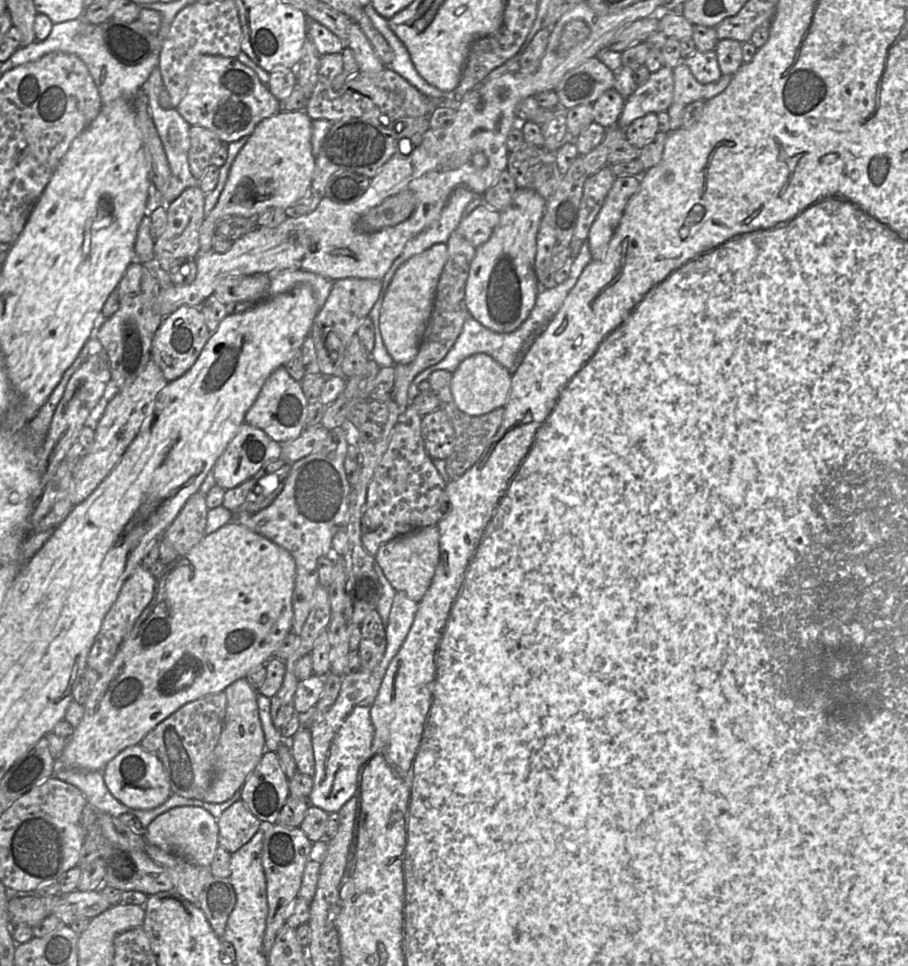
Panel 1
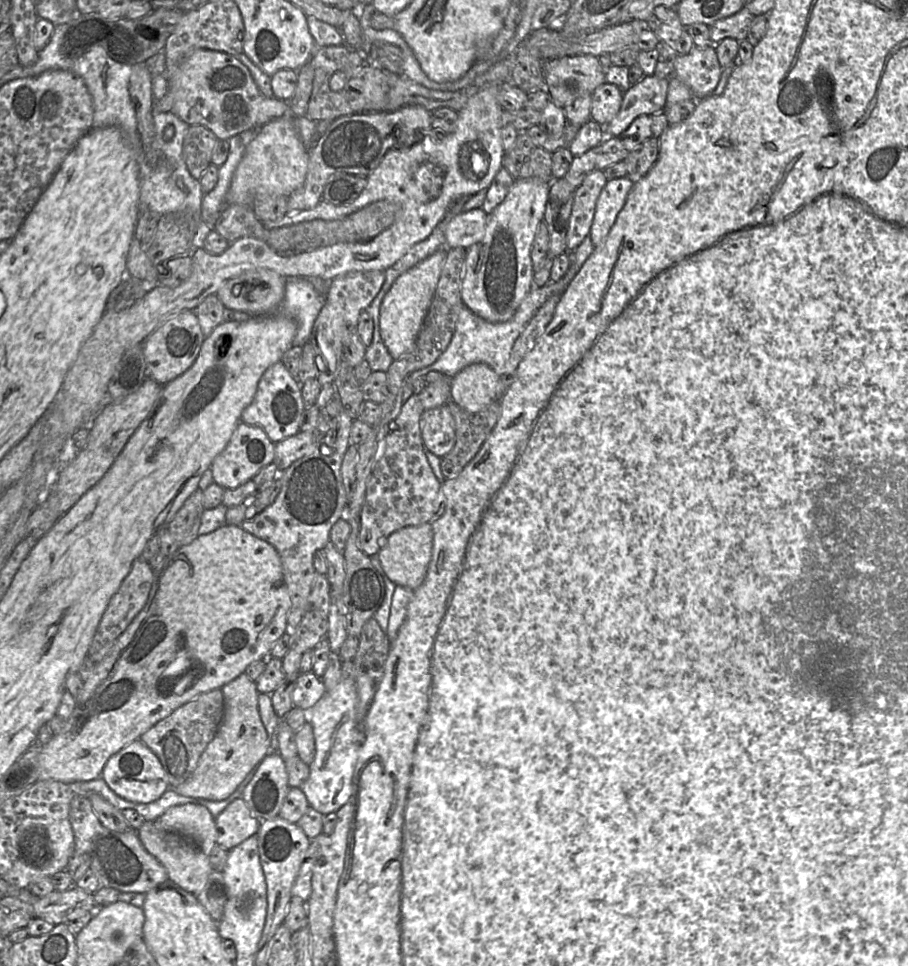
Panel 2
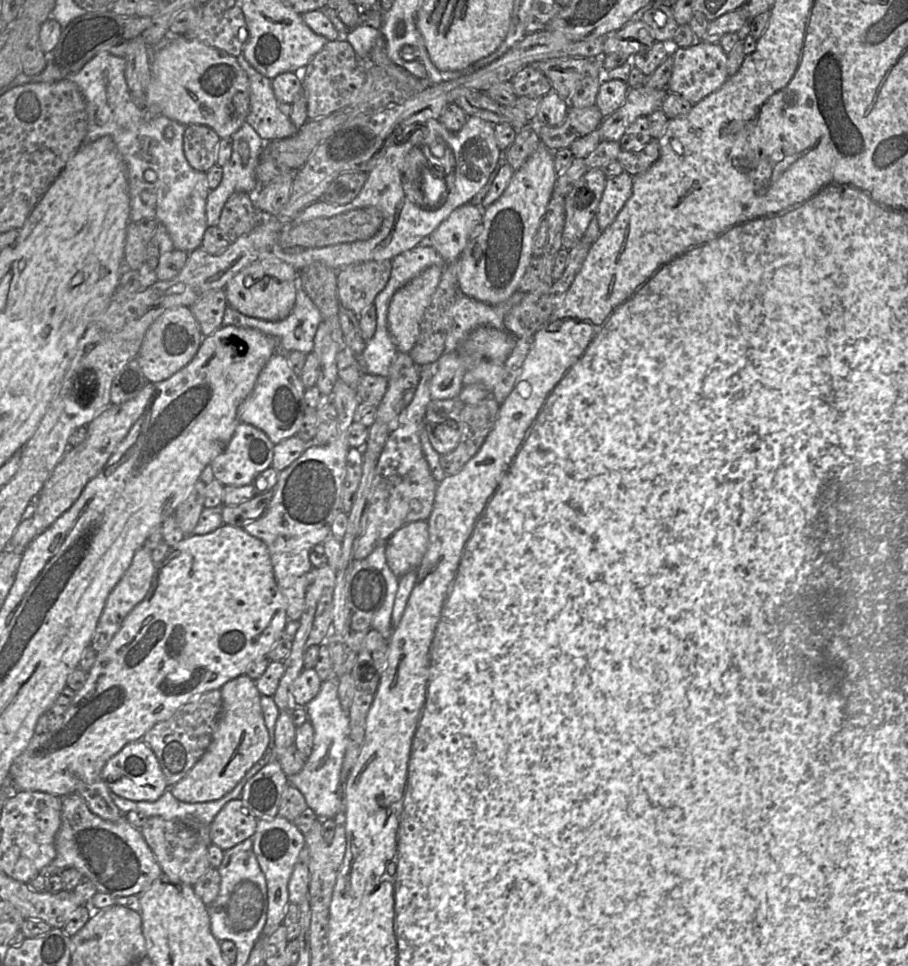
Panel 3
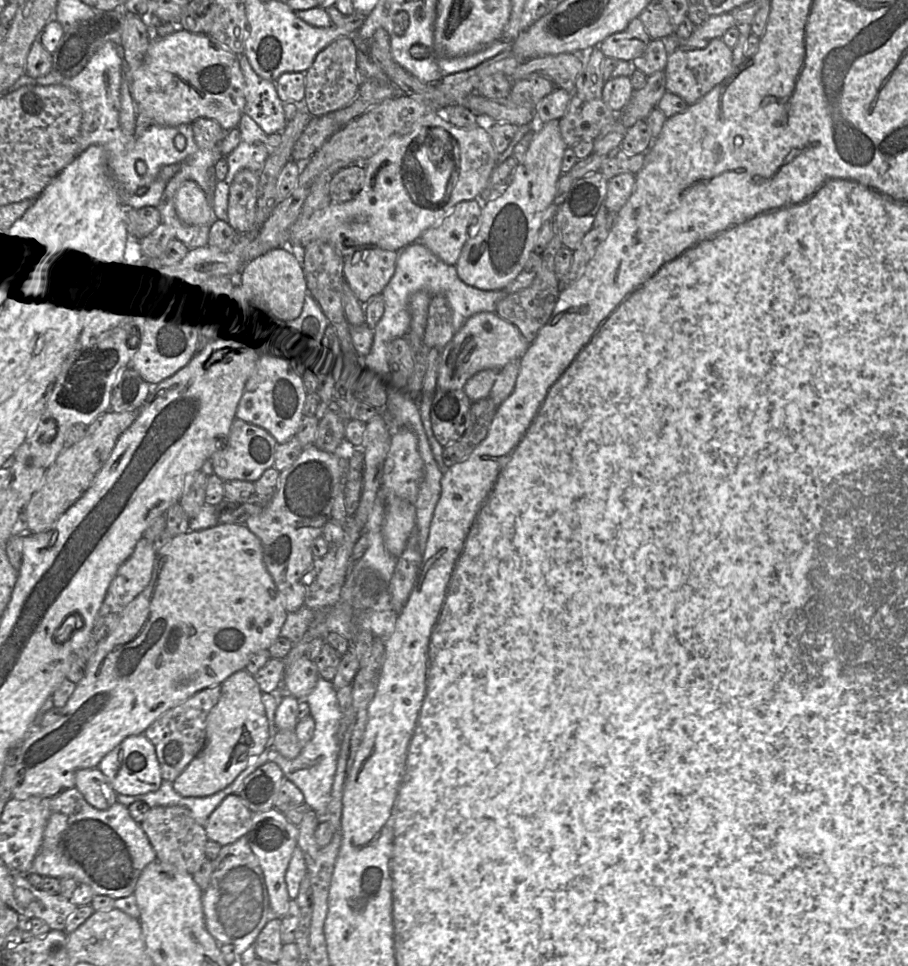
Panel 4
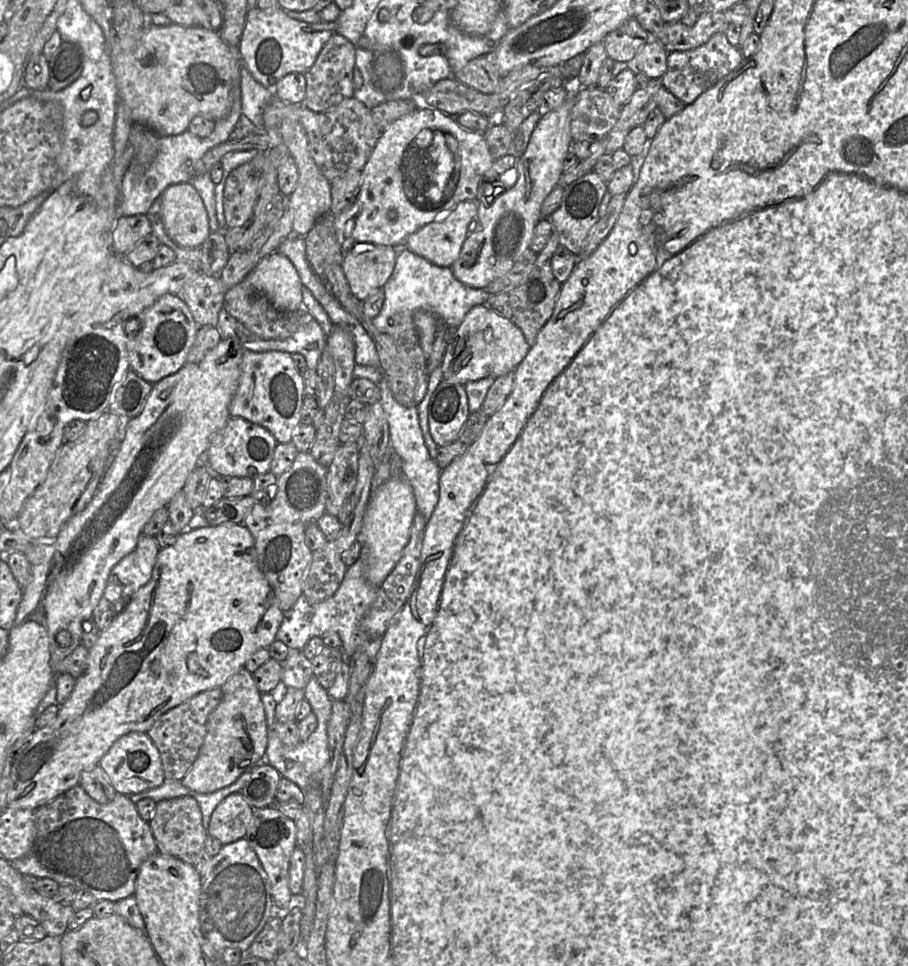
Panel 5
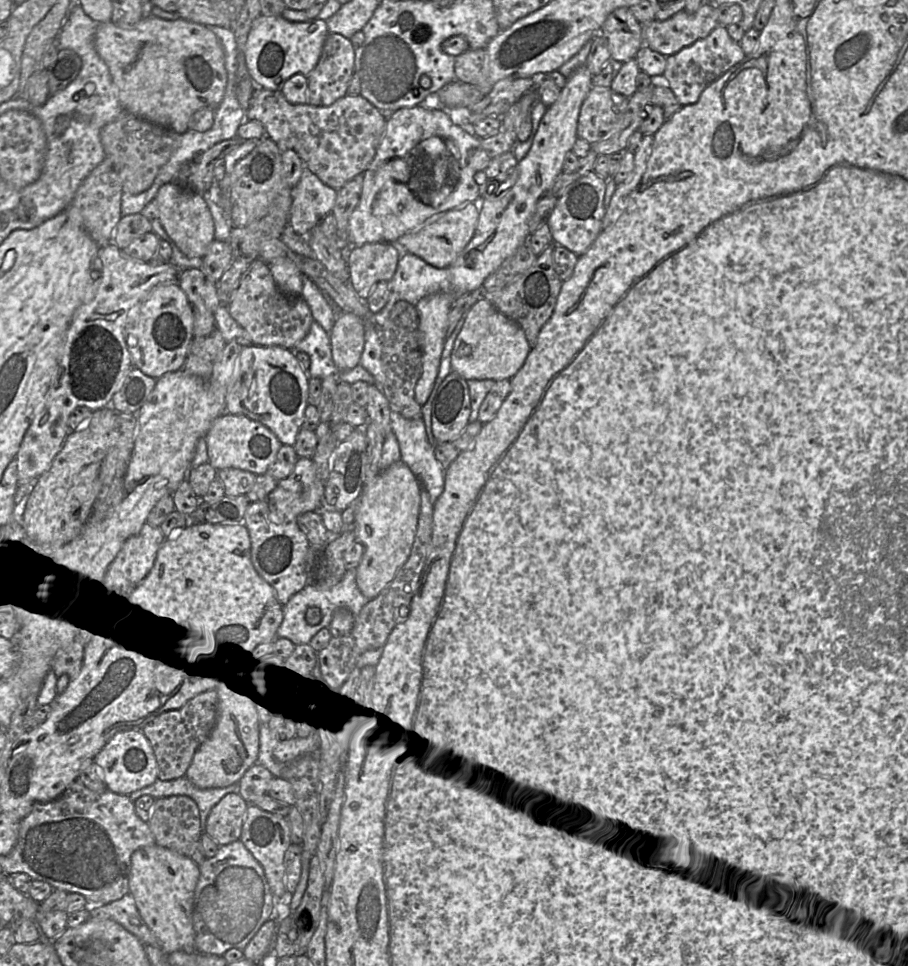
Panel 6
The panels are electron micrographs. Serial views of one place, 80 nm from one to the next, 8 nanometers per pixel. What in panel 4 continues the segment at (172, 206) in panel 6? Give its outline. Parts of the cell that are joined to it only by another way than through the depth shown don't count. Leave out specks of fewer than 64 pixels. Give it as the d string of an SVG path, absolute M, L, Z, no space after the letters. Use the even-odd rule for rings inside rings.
M194 181L183 183L177 190L174 207L177 217L185 225L212 225L216 221L204 190Z

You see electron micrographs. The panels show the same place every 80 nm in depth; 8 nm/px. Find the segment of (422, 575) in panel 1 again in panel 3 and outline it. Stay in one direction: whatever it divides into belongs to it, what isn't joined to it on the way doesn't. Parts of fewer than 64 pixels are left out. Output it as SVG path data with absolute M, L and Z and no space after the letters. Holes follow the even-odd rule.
M427 520L410 522L387 540L385 555L387 563L397 577L418 570L429 545Z

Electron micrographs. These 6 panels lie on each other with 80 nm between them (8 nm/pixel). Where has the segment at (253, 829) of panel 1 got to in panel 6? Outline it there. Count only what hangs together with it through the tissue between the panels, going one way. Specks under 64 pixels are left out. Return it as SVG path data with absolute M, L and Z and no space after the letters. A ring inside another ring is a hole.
M239 792L226 794L212 807L206 821L205 833L219 846L238 840L248 805Z

